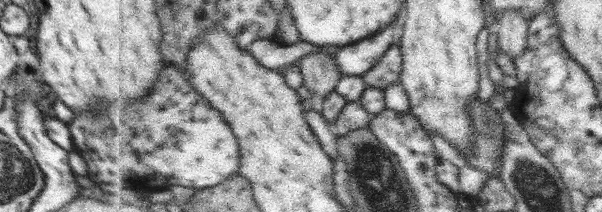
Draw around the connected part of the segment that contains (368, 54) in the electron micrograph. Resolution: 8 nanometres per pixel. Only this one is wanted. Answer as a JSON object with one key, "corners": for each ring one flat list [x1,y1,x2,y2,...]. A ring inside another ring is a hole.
{"corners":[[390,25,368,39,356,44,343,46,335,54,340,69,347,75,364,76,386,55,386,52,393,46,394,33,398,25]]}

